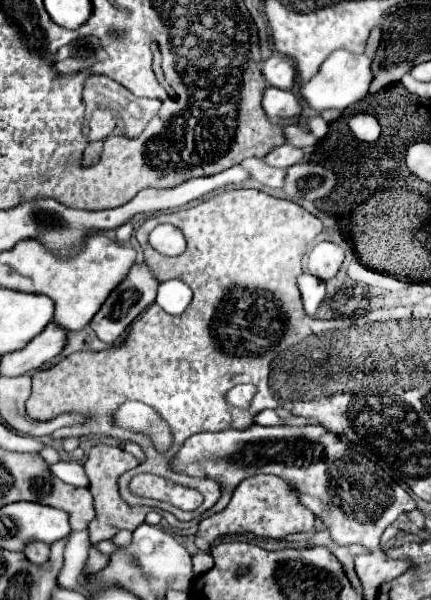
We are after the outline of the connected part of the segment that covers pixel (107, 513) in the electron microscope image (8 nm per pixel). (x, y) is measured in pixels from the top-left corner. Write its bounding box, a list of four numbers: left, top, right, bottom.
[84,445,152,543]

